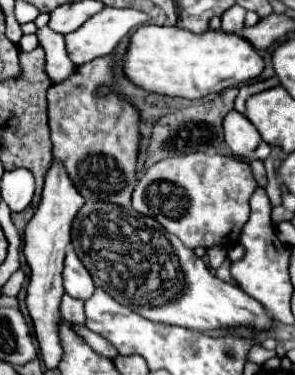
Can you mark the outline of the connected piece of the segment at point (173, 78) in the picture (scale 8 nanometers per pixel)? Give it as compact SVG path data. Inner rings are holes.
M142 25L130 39L124 55L122 71L140 89L164 97L202 99L222 89L256 79L264 69L264 61L242 39L224 31L192 33L170 25Z

